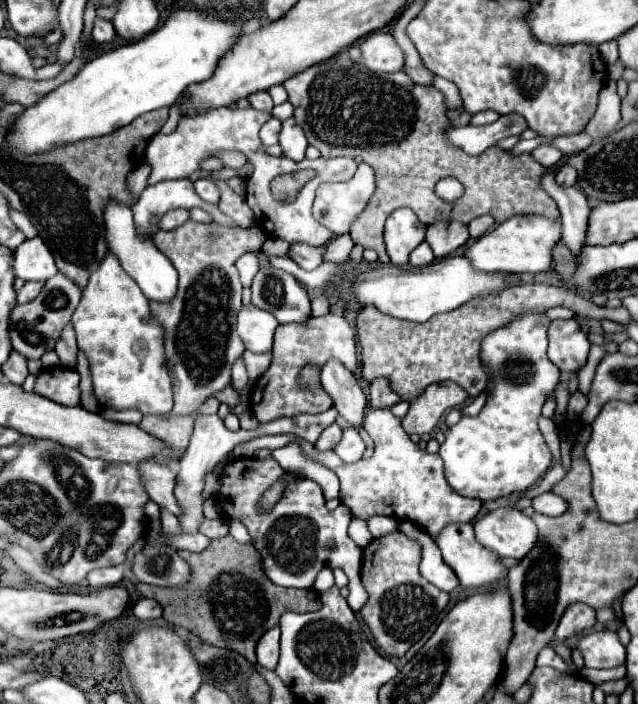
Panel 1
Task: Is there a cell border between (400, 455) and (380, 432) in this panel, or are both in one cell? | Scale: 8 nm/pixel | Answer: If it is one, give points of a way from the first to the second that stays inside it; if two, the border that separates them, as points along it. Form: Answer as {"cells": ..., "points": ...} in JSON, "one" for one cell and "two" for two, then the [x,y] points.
{"cells":"one","points":[[396,439]]}

